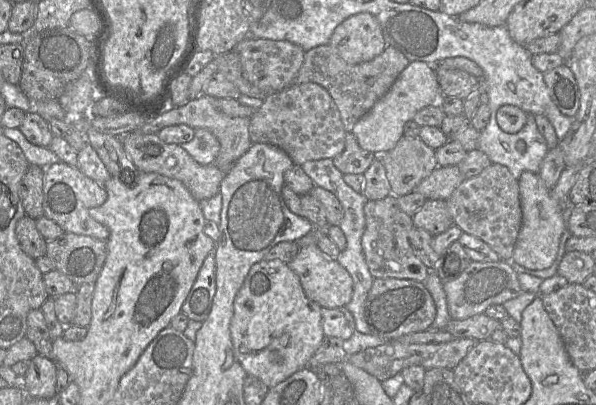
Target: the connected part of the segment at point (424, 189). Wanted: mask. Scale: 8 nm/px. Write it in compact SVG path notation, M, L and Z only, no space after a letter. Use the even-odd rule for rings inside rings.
M458 166L437 167L412 192L422 194L427 200L447 200L464 180Z

